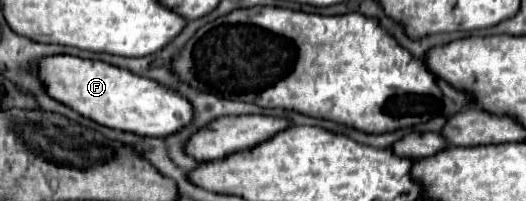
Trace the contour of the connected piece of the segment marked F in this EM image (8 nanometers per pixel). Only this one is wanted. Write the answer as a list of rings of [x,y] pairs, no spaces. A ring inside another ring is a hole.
[[[51,55],[37,61],[37,77],[51,99],[109,129],[121,129],[147,137],[165,137],[193,119],[191,103],[179,93],[103,61]]]

